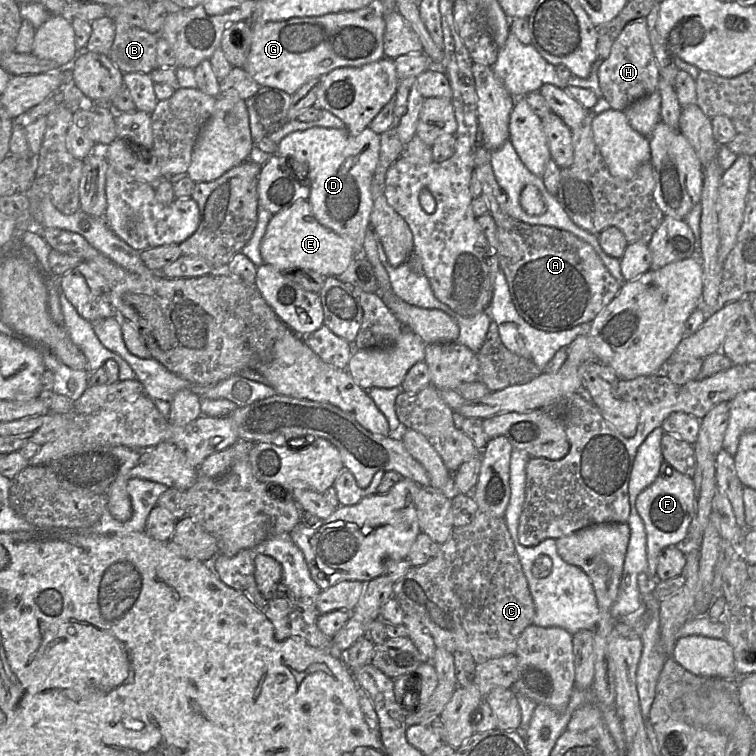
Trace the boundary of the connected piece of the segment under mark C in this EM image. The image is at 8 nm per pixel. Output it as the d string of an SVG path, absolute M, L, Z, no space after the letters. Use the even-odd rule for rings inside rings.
M478 513L466 526L454 527L435 557L424 565L412 566L394 583L393 598L400 604L405 615L415 616L429 629L436 647L450 653L468 652L476 664L514 654L519 636L526 627L533 624L535 615L534 601L505 519L486 513ZM461 585L471 588L473 597L470 601L456 592Z

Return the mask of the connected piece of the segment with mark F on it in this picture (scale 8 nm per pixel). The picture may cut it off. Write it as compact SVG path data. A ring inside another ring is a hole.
M663 461L657 479L646 489L644 489L636 499L636 508L643 520L647 534L647 574L649 577L656 578L658 558L661 551L669 546L681 546L687 540L690 523L693 518L694 506L694 480L677 471L673 466Z

